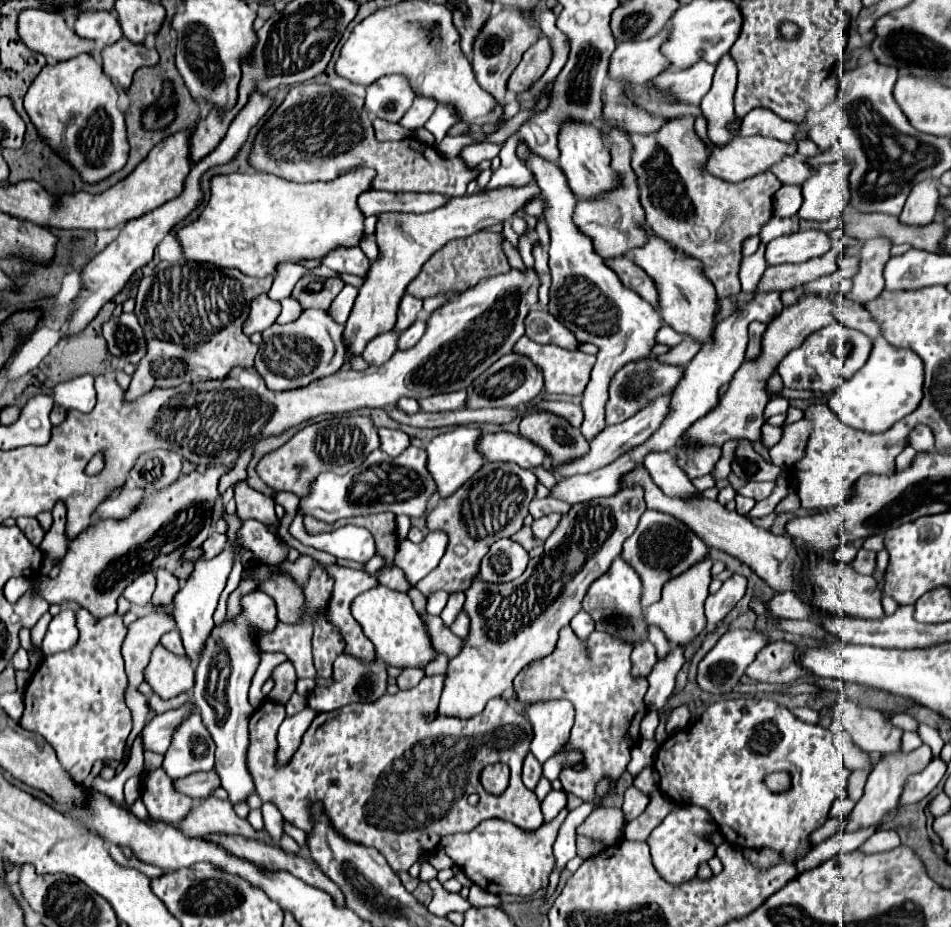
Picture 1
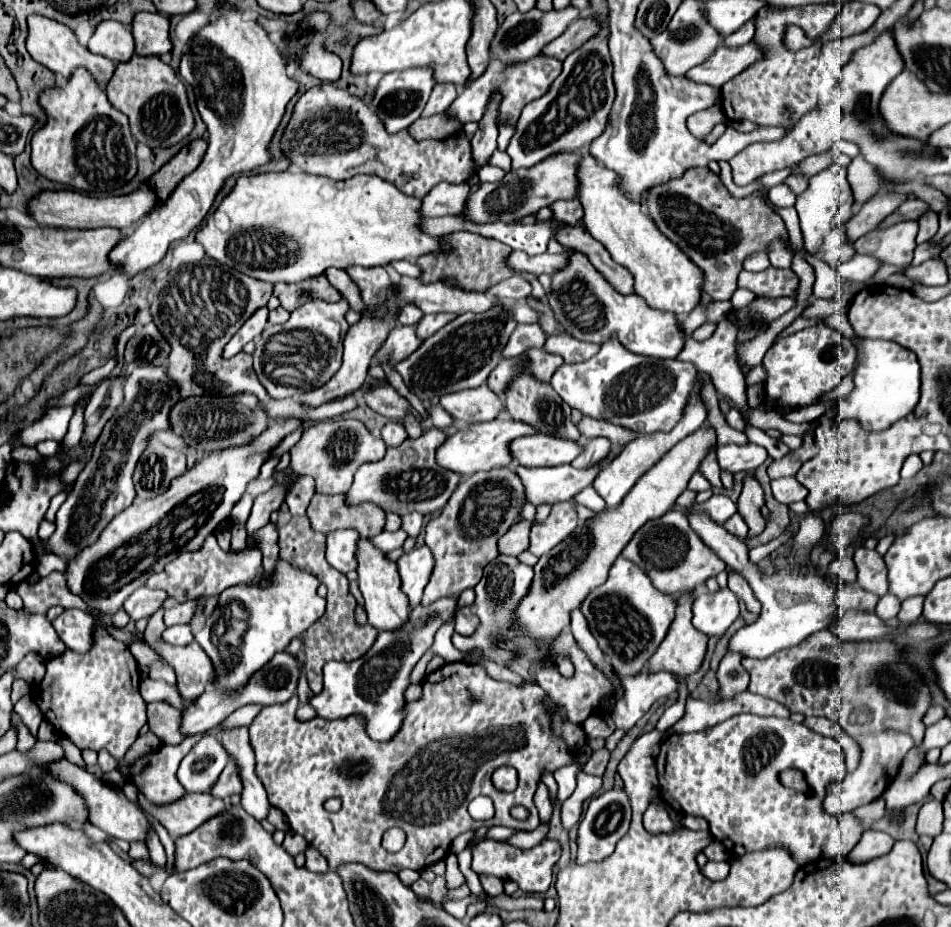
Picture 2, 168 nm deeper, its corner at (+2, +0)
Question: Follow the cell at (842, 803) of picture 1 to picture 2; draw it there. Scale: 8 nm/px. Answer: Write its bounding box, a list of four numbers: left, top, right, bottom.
[823,730,914,816]

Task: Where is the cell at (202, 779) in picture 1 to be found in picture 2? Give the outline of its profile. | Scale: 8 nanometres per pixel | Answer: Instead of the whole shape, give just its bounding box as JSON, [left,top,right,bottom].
[211,760,241,798]

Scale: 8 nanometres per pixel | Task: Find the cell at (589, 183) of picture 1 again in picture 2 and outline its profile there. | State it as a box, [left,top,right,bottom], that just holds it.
[579,152,703,318]

